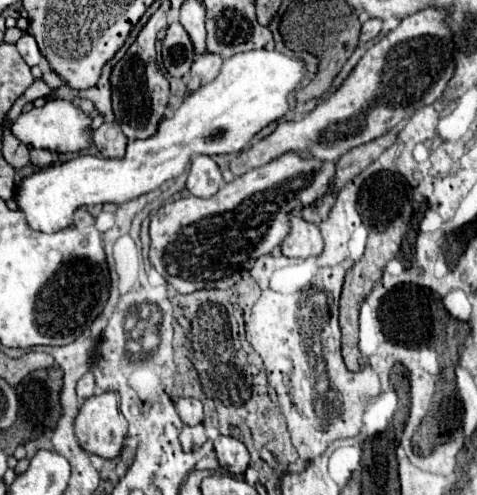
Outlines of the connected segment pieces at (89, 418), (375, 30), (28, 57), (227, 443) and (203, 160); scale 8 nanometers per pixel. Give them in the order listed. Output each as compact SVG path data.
M110 391L110 393L102 393L102 395L94 395L94 397L86 399L86 403L82 405L82 409L76 417L76 437L84 451L94 453L102 459L114 459L122 451L126 435L128 435L128 423L124 419L124 415L120 413L120 395L118 393Z
M368 19L364 25L362 25L362 35L360 35L360 41L366 43L366 41L372 41L380 35L382 31L382 19Z
M32 35L20 37L16 45L18 45L18 51L20 51L22 59L24 59L30 67L34 67L34 65L38 65L38 63L42 61L42 53L40 53L40 49L38 49L38 45L36 45L36 39L34 39Z
M220 435L214 441L214 451L216 451L220 467L226 469L230 475L242 475L248 469L250 455L242 441L238 441L234 437Z
M198 155L192 159L186 189L194 197L212 197L224 185L218 165L208 155Z

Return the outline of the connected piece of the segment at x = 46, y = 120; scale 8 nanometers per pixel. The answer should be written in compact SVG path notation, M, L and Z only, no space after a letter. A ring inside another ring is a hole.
M48 99L44 107L32 107L28 113L22 113L12 125L12 133L26 145L34 149L48 149L54 153L78 153L92 145L92 117L76 107L68 99Z

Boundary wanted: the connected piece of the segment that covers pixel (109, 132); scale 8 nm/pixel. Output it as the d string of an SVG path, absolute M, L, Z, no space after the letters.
M104 123L94 131L94 145L108 159L122 159L126 153L126 135L118 123Z

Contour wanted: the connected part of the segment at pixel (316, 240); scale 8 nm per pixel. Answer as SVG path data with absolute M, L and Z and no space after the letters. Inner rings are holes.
M290 217L290 233L282 243L286 257L316 257L324 251L324 239L316 225L306 223L302 217Z

